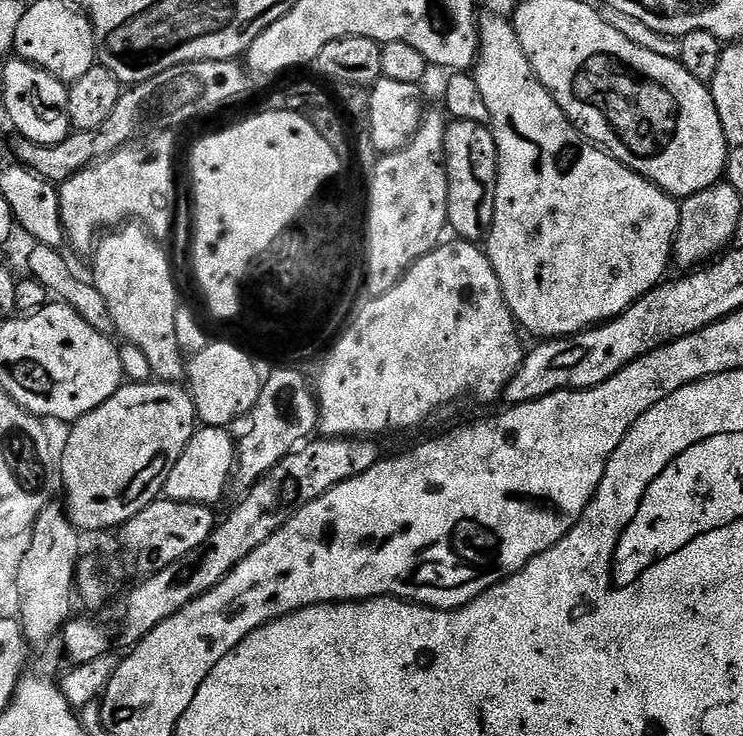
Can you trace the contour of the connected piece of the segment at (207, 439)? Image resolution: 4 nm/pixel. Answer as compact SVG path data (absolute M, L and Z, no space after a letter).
M197 427L186 450L182 450L182 458L174 462L174 470L170 470L164 483L163 495L178 502L216 506L224 492L226 496L229 491L238 459L238 444L230 433L228 428Z

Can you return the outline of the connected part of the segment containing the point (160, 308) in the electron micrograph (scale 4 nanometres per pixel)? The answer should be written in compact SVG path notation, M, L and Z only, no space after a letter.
M128 222L109 231L95 245L90 282L110 310L113 329L146 354L153 377L160 382L180 382L186 376L186 356L180 350L176 329L176 280L160 244L163 243L140 222Z

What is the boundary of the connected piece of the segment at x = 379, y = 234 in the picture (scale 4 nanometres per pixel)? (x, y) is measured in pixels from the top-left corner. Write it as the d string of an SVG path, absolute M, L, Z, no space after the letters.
M425 111L411 142L397 152L381 155L372 172L372 181L368 184L368 224L366 220L366 292L369 297L389 292L417 260L441 243L440 235L448 228L448 175L444 169L448 125L443 111Z

